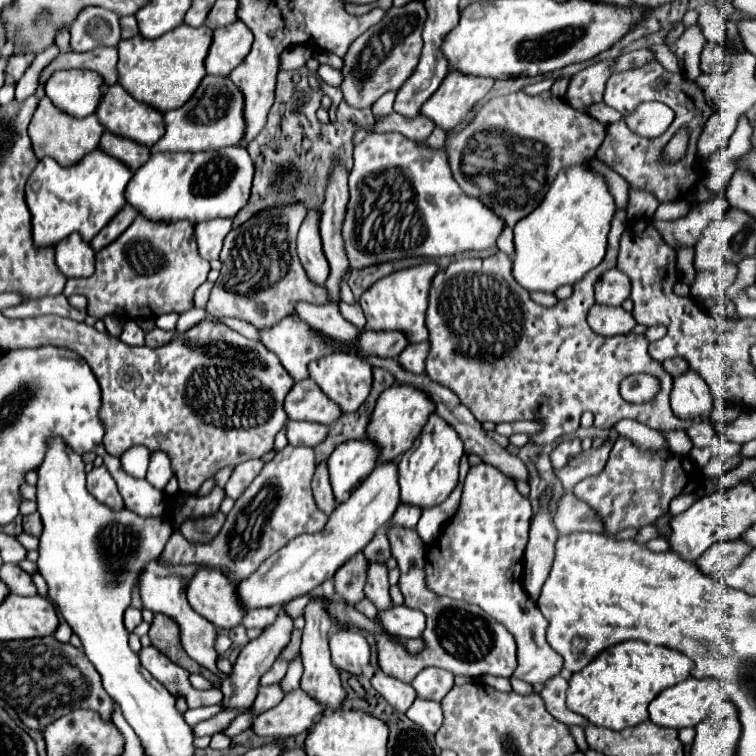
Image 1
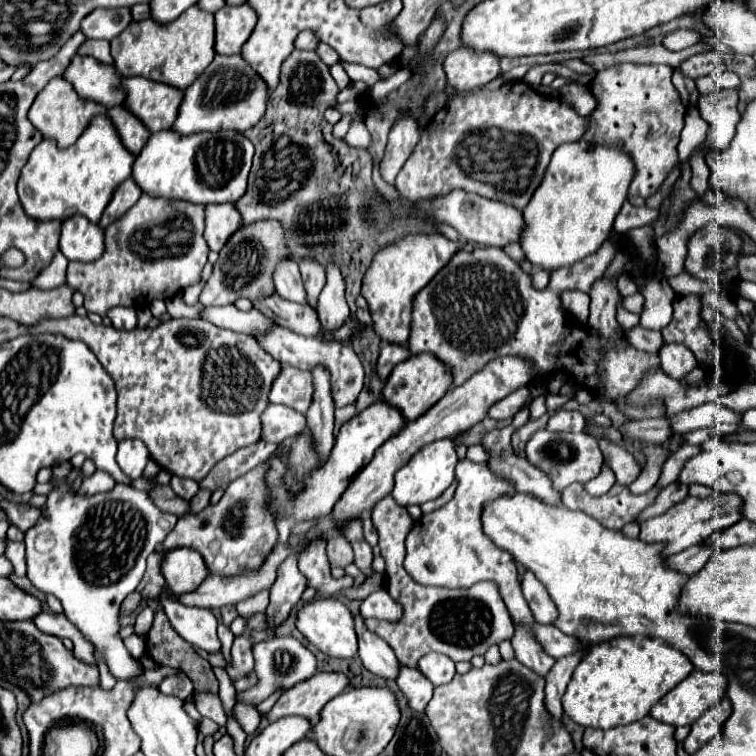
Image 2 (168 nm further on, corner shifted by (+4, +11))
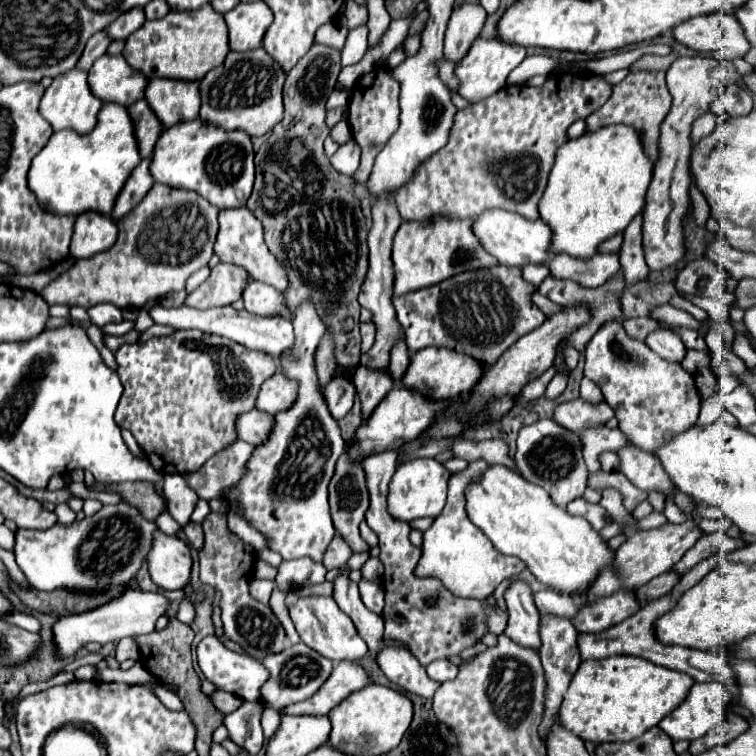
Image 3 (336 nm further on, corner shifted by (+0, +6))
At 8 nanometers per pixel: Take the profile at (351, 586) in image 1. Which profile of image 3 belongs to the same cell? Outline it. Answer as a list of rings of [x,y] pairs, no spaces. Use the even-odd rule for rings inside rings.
[[[336,534],[336,536],[334,536],[334,540],[330,542],[328,550],[326,550],[324,566],[326,566],[328,570],[332,570],[332,568],[344,568],[344,566],[348,564],[350,556],[352,556],[350,546],[342,540],[342,536],[340,536],[340,534]]]

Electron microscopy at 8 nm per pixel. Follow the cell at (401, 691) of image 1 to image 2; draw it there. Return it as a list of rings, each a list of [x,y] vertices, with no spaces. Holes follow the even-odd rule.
[[[360,613],[354,615],[354,629],[358,635],[358,657],[362,659],[364,667],[384,679],[396,679],[398,659],[392,653],[392,647],[382,637],[368,631]]]

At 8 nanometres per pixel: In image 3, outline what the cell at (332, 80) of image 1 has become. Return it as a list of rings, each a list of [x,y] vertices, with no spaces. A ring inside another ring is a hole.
[[[334,90],[326,102],[326,108],[346,108],[348,106],[348,96],[350,92],[348,90]]]

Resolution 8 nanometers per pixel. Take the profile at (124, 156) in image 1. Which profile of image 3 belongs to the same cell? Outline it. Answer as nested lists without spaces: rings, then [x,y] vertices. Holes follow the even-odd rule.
[[[140,100],[132,106],[128,106],[128,114],[132,118],[134,124],[134,134],[138,140],[138,150],[142,158],[150,158],[154,144],[162,132],[162,126],[158,122],[158,118],[154,116],[154,112],[150,110],[146,100]]]

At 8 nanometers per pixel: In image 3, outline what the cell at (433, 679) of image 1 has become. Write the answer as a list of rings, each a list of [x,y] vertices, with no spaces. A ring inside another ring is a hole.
[[[436,660],[436,662],[430,662],[426,666],[426,672],[432,680],[436,682],[448,682],[448,680],[454,680],[456,674],[458,674],[458,666],[452,662],[452,660]]]

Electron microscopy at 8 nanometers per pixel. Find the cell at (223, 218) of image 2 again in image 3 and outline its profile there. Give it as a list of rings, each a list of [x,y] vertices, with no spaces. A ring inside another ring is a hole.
[[[248,208],[220,210],[218,222],[220,222],[220,230],[218,230],[218,238],[216,238],[214,252],[220,256],[220,260],[246,268],[254,280],[264,282],[264,284],[270,284],[270,286],[274,286],[276,290],[280,290],[284,294],[288,290],[288,286],[290,286],[286,268],[280,264],[280,260],[264,244],[262,226],[256,220],[256,216]]]

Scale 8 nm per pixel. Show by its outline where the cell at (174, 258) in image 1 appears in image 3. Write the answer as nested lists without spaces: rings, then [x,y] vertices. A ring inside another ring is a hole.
[[[154,184],[152,190],[144,196],[144,200],[124,218],[118,220],[118,240],[116,244],[96,254],[94,258],[78,260],[70,270],[62,272],[56,280],[52,280],[40,296],[48,304],[66,304],[66,306],[82,306],[92,308],[100,302],[114,304],[118,308],[144,308],[150,300],[160,300],[168,292],[184,290],[186,280],[208,264],[210,256],[214,254],[214,240],[218,234],[218,208],[204,200],[200,194],[190,190],[176,190],[164,184]]]

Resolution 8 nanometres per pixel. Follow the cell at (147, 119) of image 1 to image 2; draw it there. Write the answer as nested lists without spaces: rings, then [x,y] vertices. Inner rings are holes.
[[[144,77],[122,79],[126,89],[124,105],[140,119],[150,133],[170,129],[178,117],[178,107],[184,99],[184,91],[172,89],[170,85],[160,85]]]

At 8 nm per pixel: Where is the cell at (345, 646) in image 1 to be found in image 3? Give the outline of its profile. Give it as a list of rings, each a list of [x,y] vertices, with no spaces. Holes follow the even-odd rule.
[[[310,596],[310,598],[298,598],[290,606],[290,618],[296,626],[296,632],[300,634],[300,640],[316,650],[318,654],[330,658],[332,662],[344,662],[344,660],[360,660],[368,654],[366,642],[358,636],[352,620],[338,608],[334,598],[330,596]]]

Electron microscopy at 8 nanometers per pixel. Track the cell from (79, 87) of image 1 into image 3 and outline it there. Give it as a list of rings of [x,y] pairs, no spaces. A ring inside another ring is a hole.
[[[120,54],[98,58],[88,72],[88,86],[104,104],[130,106],[142,100],[146,82],[148,78],[132,70]]]

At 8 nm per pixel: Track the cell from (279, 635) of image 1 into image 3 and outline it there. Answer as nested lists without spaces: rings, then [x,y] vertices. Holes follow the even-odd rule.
[[[296,558],[296,560],[284,560],[280,564],[276,584],[278,590],[288,592],[292,588],[322,584],[324,576],[326,576],[324,564],[312,562],[310,558]]]

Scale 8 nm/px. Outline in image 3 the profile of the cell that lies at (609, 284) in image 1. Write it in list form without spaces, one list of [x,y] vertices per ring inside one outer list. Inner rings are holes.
[[[606,322],[586,346],[584,376],[596,382],[604,400],[614,408],[620,430],[650,454],[656,454],[660,442],[668,442],[672,434],[682,434],[698,420],[700,398],[694,376],[680,364],[668,364],[658,358],[644,342],[632,340],[620,322]]]

